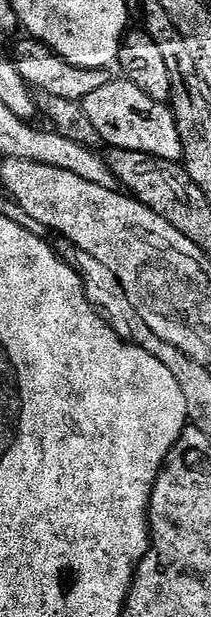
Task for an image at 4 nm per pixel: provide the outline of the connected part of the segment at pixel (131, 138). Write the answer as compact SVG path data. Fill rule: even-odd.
M113 78L109 85L102 86L95 94L87 94L83 101L87 117L113 148L123 148L127 152L146 152L164 160L180 161L185 154L185 143L172 107L150 96L133 80Z

